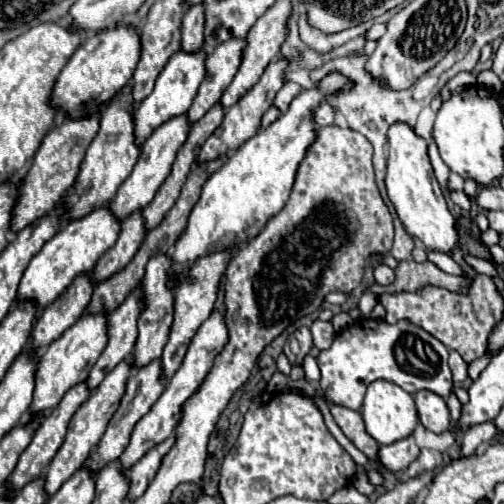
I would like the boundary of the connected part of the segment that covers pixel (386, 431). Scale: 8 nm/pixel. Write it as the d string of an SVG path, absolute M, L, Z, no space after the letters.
M376 380L368 386L362 406L362 418L366 424L366 432L378 444L392 444L402 438L408 438L418 426L418 412L416 412L414 398L408 392L404 392L400 386L386 380Z

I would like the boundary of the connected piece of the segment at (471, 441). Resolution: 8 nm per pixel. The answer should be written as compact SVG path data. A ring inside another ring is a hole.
M492 422L472 426L462 434L462 456L470 456L478 452L482 446L486 446L494 436L498 434L496 426Z

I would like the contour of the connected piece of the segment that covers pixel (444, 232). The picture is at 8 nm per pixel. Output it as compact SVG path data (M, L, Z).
M394 122L388 130L388 168L386 168L386 190L396 206L406 232L420 240L426 250L450 254L458 246L458 232L454 228L454 216L450 214L444 194L438 186L434 170L426 154L426 140L420 138L406 122Z

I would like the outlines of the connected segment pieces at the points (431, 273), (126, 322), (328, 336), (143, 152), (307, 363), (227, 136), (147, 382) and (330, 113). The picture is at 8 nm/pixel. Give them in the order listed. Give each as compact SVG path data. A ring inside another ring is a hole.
M400 262L396 266L396 280L390 286L378 286L372 284L366 288L366 292L382 294L382 292L402 292L402 290L418 290L424 284L434 284L434 286L444 286L454 292L464 292L468 288L468 280L462 276L450 276L442 270L438 270L432 262Z
M134 290L114 314L110 314L110 342L106 344L106 350L100 354L98 362L94 364L94 370L90 370L90 378L86 378L86 386L94 390L104 376L114 370L118 362L124 362L138 338L138 314L142 312L142 296L140 290Z
M314 320L310 330L312 330L314 346L318 346L320 350L326 350L332 344L334 334L336 334L334 328L332 328L332 322L324 322L324 320Z
M174 116L168 122L164 122L162 126L158 126L152 136L140 146L140 158L132 170L132 174L120 184L116 196L110 202L110 212L114 214L114 218L124 220L126 216L130 216L136 210L142 210L144 206L148 206L154 198L154 194L158 192L158 188L162 186L162 182L166 180L166 176L172 170L172 162L176 158L176 152L182 148L182 142L186 142L186 134L190 130L190 124L186 120L186 116Z
M308 354L306 358L304 358L304 362L302 362L302 366L304 366L304 372L306 372L306 378L310 380L310 382L318 382L320 380L320 370L318 370L318 364L316 364L316 360Z
M272 60L270 64L268 64L268 68L264 70L264 74L260 76L260 80L258 80L258 84L252 88L252 90L248 90L232 108L228 108L226 112L224 112L224 120L222 120L222 124L216 128L216 132L202 144L202 148L200 148L200 152L198 152L198 162L210 162L210 160L214 160L214 158L218 158L218 156L222 156L222 154L230 154L230 152L234 152L234 150L238 150L240 148L240 144L244 144L248 138L252 138L256 132L258 132L258 128L260 128L260 118L262 118L262 114L272 106L272 100L274 100L274 96L276 96L276 92L282 88L282 84L284 84L284 68L286 68L286 60Z
M154 360L150 362L148 366L140 368L140 370L134 370L126 382L126 394L122 396L122 402L118 406L118 410L114 412L114 418L110 420L104 436L100 438L96 450L86 458L86 462L82 464L86 470L90 472L98 472L102 466L106 466L106 462L114 462L114 458L118 458L122 454L122 450L128 446L128 440L130 440L130 434L132 434L132 428L134 424L150 412L152 404L158 400L158 396L164 392L164 386L166 382L160 380L160 360Z
M320 102L316 108L314 108L314 124L316 126L330 126L334 124L334 108L326 102Z

